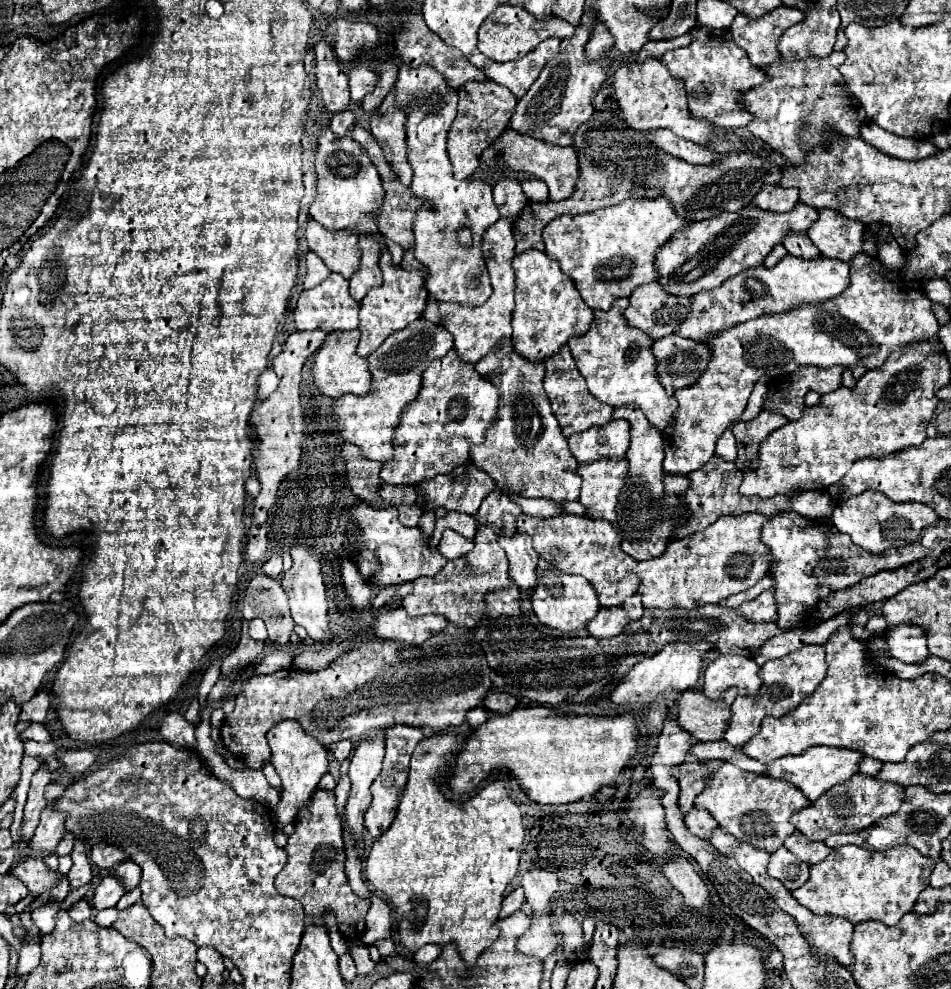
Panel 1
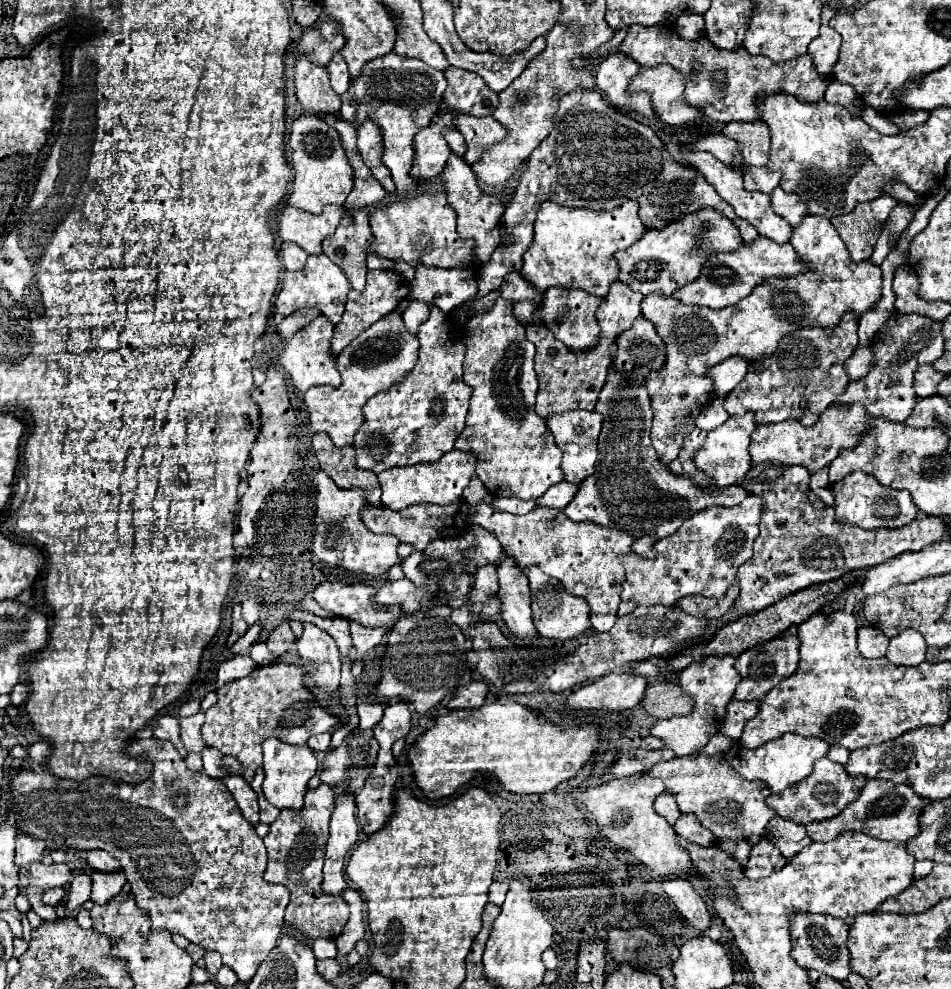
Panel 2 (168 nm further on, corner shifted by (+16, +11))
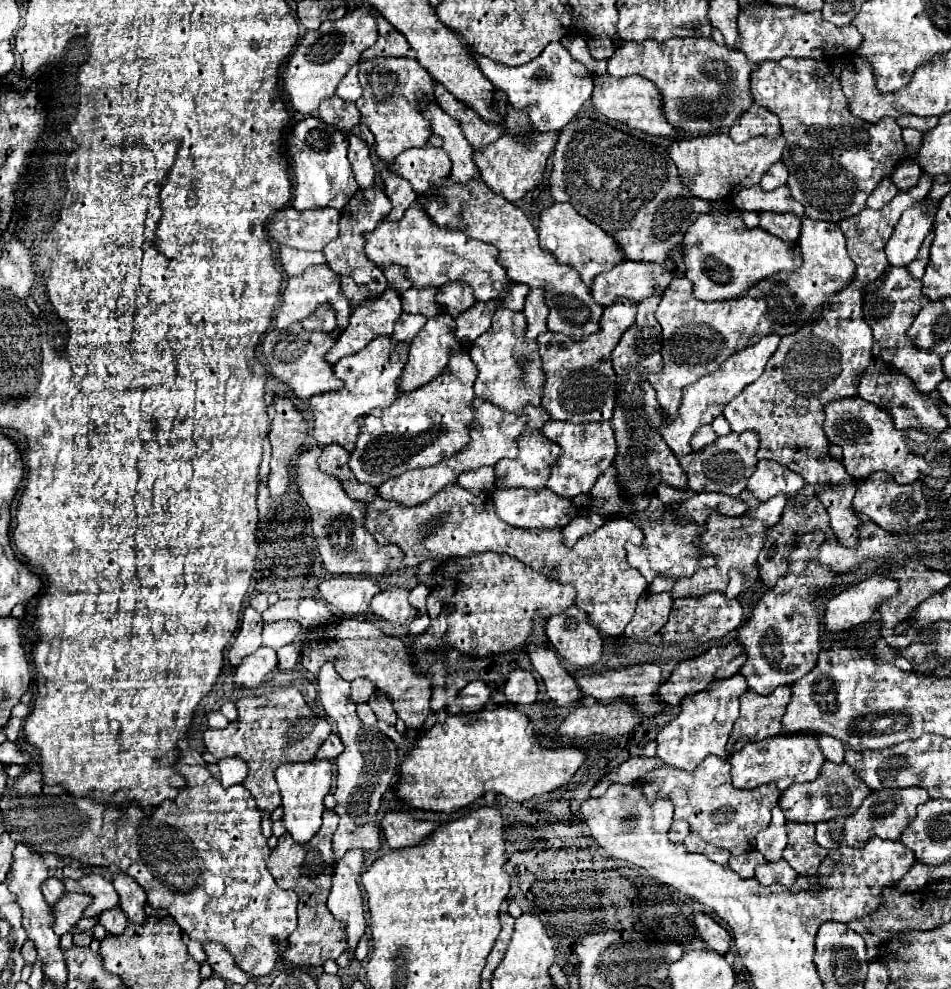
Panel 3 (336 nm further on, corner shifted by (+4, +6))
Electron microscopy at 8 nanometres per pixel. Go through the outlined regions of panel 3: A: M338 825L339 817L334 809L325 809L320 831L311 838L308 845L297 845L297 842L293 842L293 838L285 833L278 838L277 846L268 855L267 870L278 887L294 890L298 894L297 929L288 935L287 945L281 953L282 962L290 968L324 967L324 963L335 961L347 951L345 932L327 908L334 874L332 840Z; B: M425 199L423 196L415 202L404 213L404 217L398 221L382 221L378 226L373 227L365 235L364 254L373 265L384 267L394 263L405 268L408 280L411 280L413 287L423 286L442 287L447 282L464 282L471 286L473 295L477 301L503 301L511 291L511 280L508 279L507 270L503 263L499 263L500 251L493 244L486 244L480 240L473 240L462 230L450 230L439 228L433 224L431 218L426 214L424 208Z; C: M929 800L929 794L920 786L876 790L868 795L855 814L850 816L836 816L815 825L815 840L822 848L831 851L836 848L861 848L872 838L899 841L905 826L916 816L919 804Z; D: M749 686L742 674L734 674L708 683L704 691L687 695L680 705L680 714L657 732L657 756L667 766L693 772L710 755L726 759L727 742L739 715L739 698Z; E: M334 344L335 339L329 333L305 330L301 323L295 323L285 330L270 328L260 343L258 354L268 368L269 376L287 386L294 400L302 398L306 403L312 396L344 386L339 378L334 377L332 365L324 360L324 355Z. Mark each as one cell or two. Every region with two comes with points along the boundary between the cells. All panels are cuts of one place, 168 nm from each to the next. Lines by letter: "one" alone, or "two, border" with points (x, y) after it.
A: one
B: one
C: one
D: one
E: one

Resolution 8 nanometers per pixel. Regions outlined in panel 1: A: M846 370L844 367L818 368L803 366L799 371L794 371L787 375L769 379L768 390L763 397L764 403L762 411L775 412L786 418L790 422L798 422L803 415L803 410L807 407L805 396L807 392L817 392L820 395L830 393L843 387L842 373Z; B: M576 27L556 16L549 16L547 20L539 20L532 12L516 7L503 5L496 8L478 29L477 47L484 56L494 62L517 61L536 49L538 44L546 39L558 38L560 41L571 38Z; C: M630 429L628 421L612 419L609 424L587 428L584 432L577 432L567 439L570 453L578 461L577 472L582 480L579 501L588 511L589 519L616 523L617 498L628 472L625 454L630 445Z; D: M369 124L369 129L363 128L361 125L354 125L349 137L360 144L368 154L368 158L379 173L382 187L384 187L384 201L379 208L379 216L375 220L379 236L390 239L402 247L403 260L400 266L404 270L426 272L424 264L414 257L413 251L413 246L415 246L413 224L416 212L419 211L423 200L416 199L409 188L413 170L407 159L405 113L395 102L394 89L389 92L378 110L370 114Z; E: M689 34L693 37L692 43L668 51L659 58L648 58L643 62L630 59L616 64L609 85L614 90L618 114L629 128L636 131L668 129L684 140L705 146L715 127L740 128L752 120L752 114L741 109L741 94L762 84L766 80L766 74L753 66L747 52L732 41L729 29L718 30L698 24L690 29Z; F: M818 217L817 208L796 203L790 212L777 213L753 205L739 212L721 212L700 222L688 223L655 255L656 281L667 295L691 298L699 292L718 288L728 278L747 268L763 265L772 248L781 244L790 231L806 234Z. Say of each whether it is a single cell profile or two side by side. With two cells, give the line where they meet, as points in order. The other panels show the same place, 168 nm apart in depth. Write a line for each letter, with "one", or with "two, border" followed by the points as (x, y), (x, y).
A: one
B: one
C: two, border (624, 459), (602, 457), (578, 465)
D: two, border (369, 129), (369, 133), (385, 154), (384, 158), (393, 173), (402, 184), (408, 187)
E: two, border (659, 58), (667, 71), (683, 84), (687, 110), (694, 117), (705, 119), (715, 126)
F: one

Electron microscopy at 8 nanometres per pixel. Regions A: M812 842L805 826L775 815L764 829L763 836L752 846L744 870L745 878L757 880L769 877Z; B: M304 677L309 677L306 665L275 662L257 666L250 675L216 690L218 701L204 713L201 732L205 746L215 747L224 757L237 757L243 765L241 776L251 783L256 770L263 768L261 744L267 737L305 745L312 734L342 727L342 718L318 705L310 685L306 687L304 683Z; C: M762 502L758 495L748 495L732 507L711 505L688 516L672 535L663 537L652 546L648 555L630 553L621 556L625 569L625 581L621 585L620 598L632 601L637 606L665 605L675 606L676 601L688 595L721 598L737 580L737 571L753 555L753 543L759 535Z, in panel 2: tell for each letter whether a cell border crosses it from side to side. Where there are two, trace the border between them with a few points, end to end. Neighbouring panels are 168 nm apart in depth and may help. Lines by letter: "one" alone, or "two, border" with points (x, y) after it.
A: two, border (763, 836), (776, 847), (788, 860)
B: one
C: one

